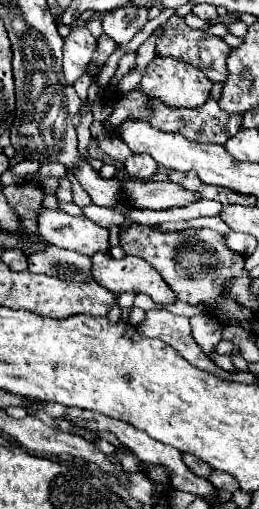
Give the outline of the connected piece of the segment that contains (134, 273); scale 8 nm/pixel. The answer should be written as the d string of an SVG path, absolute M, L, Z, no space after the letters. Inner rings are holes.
M103 253L93 254L93 278L97 284L105 286L113 294L123 292L143 292L149 294L159 304L175 302L169 286L145 260L135 256L125 256L123 260L107 258Z

